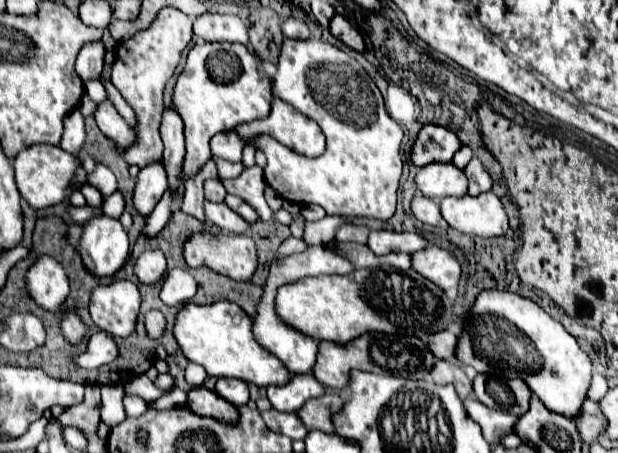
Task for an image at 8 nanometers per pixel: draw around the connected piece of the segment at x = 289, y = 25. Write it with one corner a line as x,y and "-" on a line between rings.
287,18
283,22
283,34
287,38
293,38
293,40
307,40
307,38
311,38
309,26
303,20
295,20
295,18

